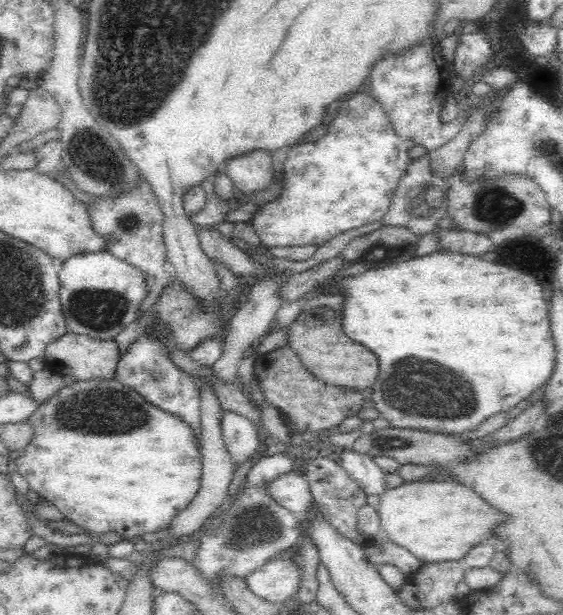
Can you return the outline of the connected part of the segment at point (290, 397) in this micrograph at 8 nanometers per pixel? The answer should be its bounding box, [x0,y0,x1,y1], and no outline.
[254,342,376,439]

